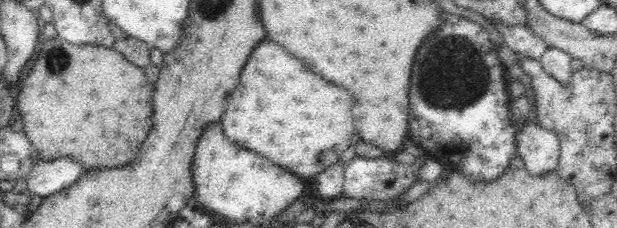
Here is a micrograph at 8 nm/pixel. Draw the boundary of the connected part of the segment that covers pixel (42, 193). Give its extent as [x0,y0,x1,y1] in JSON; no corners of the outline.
[26,159,85,199]

